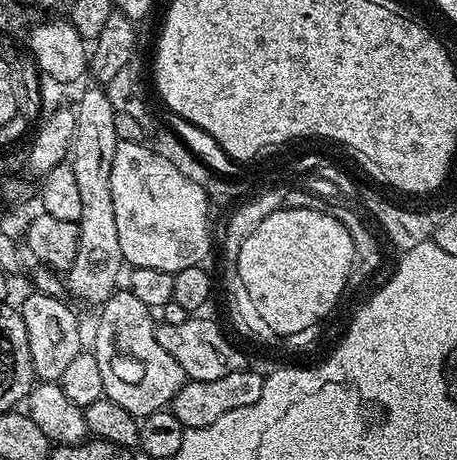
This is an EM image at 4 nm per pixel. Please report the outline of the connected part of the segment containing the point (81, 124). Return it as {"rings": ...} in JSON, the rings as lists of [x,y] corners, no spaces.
{"rings":[[[91,86],[80,96],[74,105],[76,129],[72,135],[70,163],[74,178],[78,181],[78,191],[82,201],[82,218],[78,254],[74,256],[72,267],[66,272],[66,288],[70,293],[77,292],[84,300],[99,305],[117,291],[126,265],[122,254],[122,245],[118,242],[118,225],[114,219],[114,198],[110,198],[110,169],[114,166],[114,150],[120,143],[118,134],[114,134],[116,110],[110,104],[105,89]]]}

